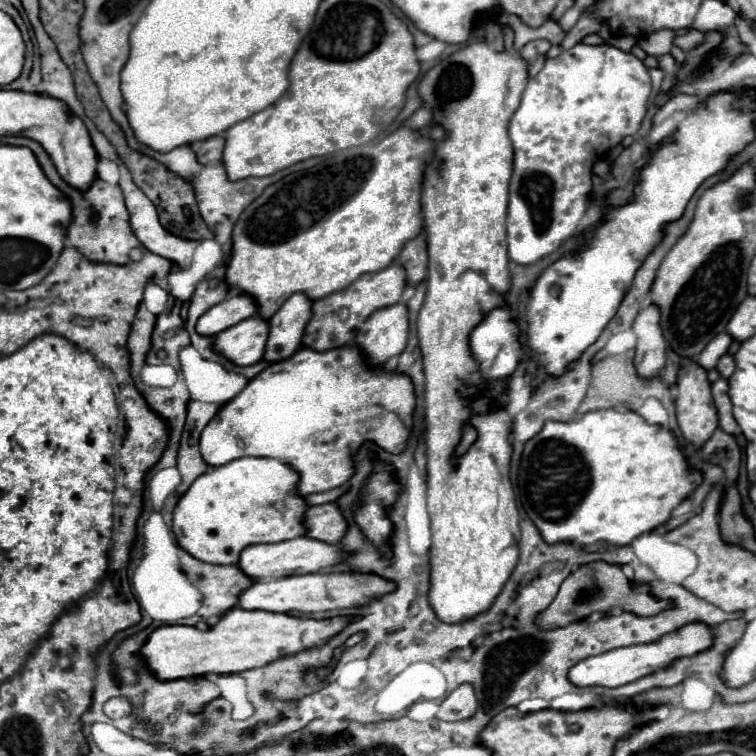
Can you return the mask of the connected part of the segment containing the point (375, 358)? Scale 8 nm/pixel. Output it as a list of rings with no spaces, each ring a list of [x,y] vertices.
[[[396,303],[372,313],[360,325],[356,343],[362,347],[370,365],[384,365],[390,357],[400,355],[408,341],[408,307]]]

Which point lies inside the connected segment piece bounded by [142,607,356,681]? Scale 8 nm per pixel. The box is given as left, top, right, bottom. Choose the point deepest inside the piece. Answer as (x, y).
(241, 640)

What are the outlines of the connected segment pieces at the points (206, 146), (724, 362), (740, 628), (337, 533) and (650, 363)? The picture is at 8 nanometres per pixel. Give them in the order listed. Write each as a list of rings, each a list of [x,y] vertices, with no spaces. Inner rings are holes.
[[[216,135],[216,137],[208,137],[196,145],[192,145],[192,149],[198,155],[198,161],[202,165],[208,163],[218,163],[222,159],[222,151],[224,151],[224,137]]]
[[[726,353],[726,355],[724,355],[724,357],[720,359],[720,361],[718,361],[716,369],[720,371],[720,375],[722,375],[722,377],[726,377],[726,379],[728,379],[728,377],[730,377],[730,375],[734,373],[734,369],[736,369],[736,363],[734,363],[734,357]]]
[[[732,619],[732,621],[724,621],[718,627],[714,627],[712,649],[716,649],[716,651],[732,649],[732,645],[736,645],[736,641],[740,641],[740,637],[744,635],[744,625],[746,623],[748,623],[746,619]]]
[[[336,503],[314,505],[306,513],[306,527],[308,537],[338,545],[344,541],[344,533],[348,531],[348,521]]]
[[[658,305],[644,307],[636,321],[634,333],[638,337],[634,365],[640,377],[656,377],[664,369],[666,361],[666,341],[660,329],[660,309]]]

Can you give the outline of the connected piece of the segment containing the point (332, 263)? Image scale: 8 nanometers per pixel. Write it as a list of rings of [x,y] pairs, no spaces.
[[[400,127],[374,145],[360,145],[314,159],[318,161],[314,167],[286,175],[270,185],[264,195],[244,209],[234,225],[232,257],[226,269],[228,285],[252,295],[260,317],[270,319],[294,293],[306,293],[316,301],[346,289],[364,273],[388,267],[400,255],[400,249],[424,229],[420,177],[424,177],[424,161],[432,161],[432,145],[436,143],[422,137],[418,131]]]

